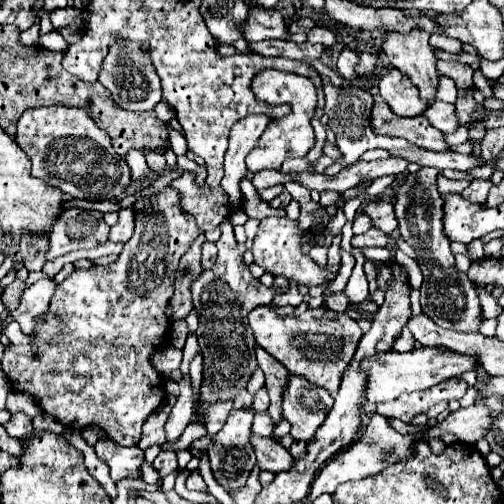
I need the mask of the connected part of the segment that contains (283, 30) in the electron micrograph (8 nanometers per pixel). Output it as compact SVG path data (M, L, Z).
M251 6L247 22L243 22L241 30L247 42L259 42L267 38L285 40L289 36L283 14L279 10L265 10L259 6Z

